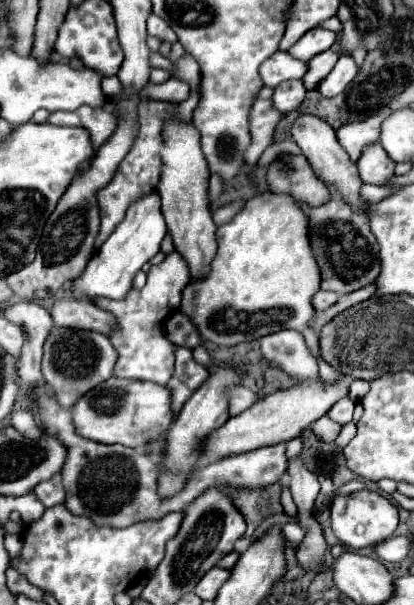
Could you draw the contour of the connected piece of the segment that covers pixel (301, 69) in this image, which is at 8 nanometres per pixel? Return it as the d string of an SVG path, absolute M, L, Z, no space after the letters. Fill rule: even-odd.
M278 52L272 54L266 62L260 66L260 76L266 86L276 88L284 80L302 78L308 72L308 64L294 58L290 52Z

